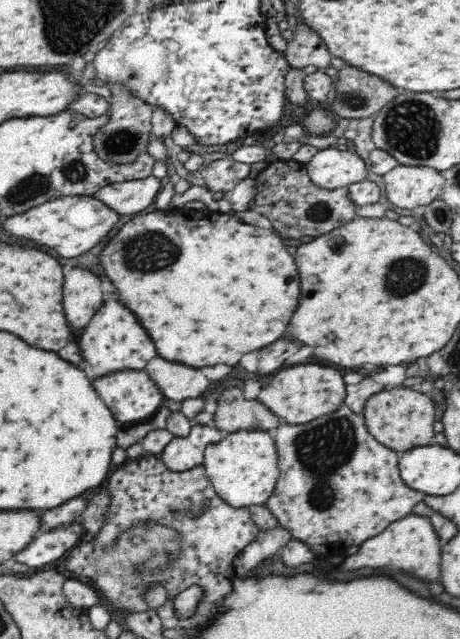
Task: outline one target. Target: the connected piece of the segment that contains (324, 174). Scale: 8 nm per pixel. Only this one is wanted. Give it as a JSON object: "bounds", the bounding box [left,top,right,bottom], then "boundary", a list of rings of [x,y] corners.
{"bounds":[306,146,367,189],"boundary":[[[333,146],[315,153],[306,168],[311,181],[323,189],[348,187],[367,177],[367,165],[357,152]]]}

